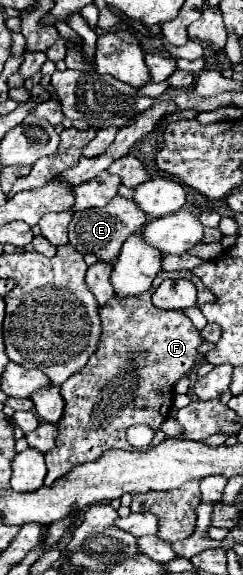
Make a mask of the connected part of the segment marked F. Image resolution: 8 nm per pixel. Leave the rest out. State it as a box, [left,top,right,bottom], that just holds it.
[45,286,205,486]

